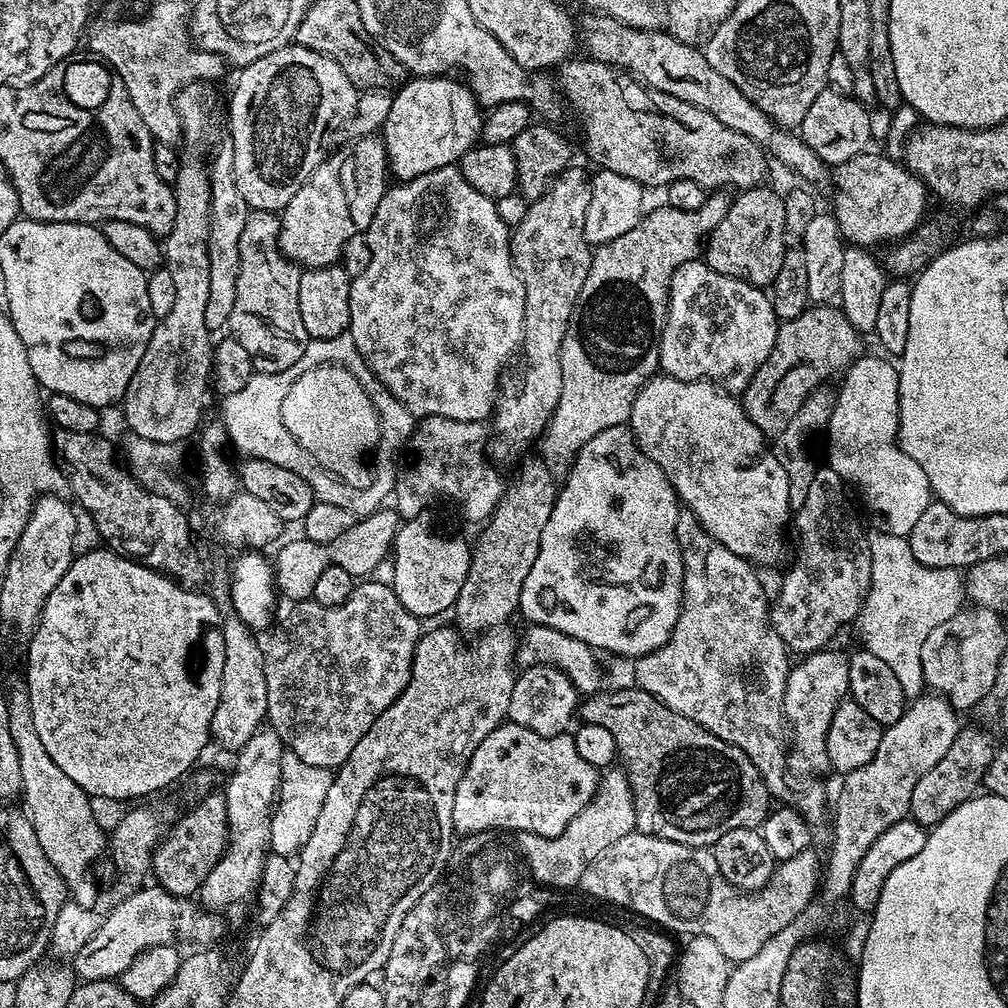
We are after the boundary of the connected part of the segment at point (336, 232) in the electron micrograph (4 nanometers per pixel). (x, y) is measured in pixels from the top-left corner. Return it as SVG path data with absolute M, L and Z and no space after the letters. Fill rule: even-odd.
M379 135L362 136L351 141L349 148L344 148L341 152L336 152L332 157L321 159L320 165L312 171L310 178L306 178L306 182L302 182L302 190L298 190L298 194L294 194L294 198L290 198L290 202L283 208L280 216L280 252L287 260L291 260L293 264L301 269L325 268L331 264L337 263L344 255L344 247L346 242L350 242L350 238L354 238L361 230L366 230L372 221L374 210L378 206L378 202L384 197L386 191L386 183L384 184L384 176L388 172L388 157L384 155L384 142Z

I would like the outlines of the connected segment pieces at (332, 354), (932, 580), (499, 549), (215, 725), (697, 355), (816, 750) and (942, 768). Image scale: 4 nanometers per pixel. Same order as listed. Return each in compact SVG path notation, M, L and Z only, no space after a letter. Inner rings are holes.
M346 331L338 338L309 339L302 358L298 358L294 366L281 372L256 372L242 390L223 397L221 404L224 405L221 406L218 416L226 426L231 447L235 451L237 448L238 451L244 452L240 454L245 457L257 456L266 462L274 462L286 470L294 470L312 487L312 495L319 503L348 507L357 517L362 518L366 516L368 507L360 500L357 489L348 487L343 480L338 480L323 470L317 470L318 465L311 454L288 433L282 422L280 403L286 390L290 390L290 386L303 372L318 368L321 364L339 364L350 370L350 374L361 378L369 375L368 363L364 361L362 354L358 354L358 346L354 346L351 332Z
M877 531L875 535L867 537L872 573L870 586L864 596L864 604L860 607L858 617L860 640L864 643L861 645L870 654L882 658L882 662L886 662L890 670L894 670L894 678L898 678L905 697L915 698L926 688L922 674L922 644L926 642L926 638L930 638L930 630L942 626L965 607L966 580L955 568L931 568L918 562L918 558L914 558L907 539L903 536L894 536L881 531Z
M529 454L519 461L518 467L520 469L516 472L516 481L509 488L507 485L503 489L500 501L483 525L485 528L480 541L472 548L470 570L466 574L466 582L462 582L462 590L454 605L454 624L461 633L483 634L491 628L505 627L509 623L508 619L517 615L522 598L522 582L526 582L526 574L530 574L530 566L534 566L534 558L538 558L542 530L546 530L546 522L550 522L550 514L556 505L558 482L546 466L543 455Z
M234 614L227 615L222 622L223 666L222 682L219 684L219 702L211 722L212 736L217 742L236 752L263 725L268 713L264 648L258 644L253 629L245 626Z
M700 258L680 264L672 273L672 283L668 285L668 314L660 330L659 371L676 380L711 382L725 393L743 394L758 366L762 366L770 350L774 350L777 327L771 295L763 287L718 274L718 270Z
M821 650L793 663L784 691L784 718L790 729L791 763L800 772L828 772L828 731L834 710L848 696L848 656Z
M961 727L953 745L940 759L938 766L926 770L918 786L914 786L914 795L910 797L911 819L919 822L926 830L931 830L942 822L942 818L946 818L946 814L977 795L984 783L984 775L992 761L993 751L994 745L986 733L979 732L976 728Z

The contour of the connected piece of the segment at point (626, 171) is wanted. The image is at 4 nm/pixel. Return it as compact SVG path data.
M591 58L576 59L569 59L559 65L560 88L580 119L580 128L584 131L584 148L589 158L600 164L596 166L614 174L622 174L648 190L667 189L675 180L693 180L705 190L724 190L727 184L733 184L736 190L745 190L759 188L765 183L769 157L764 149L746 138L746 134L738 134L730 130L730 126L722 126L714 114L706 114L706 110L698 110L698 106L690 106L690 102L682 102L665 92L649 90L635 76L612 64L603 64Z

